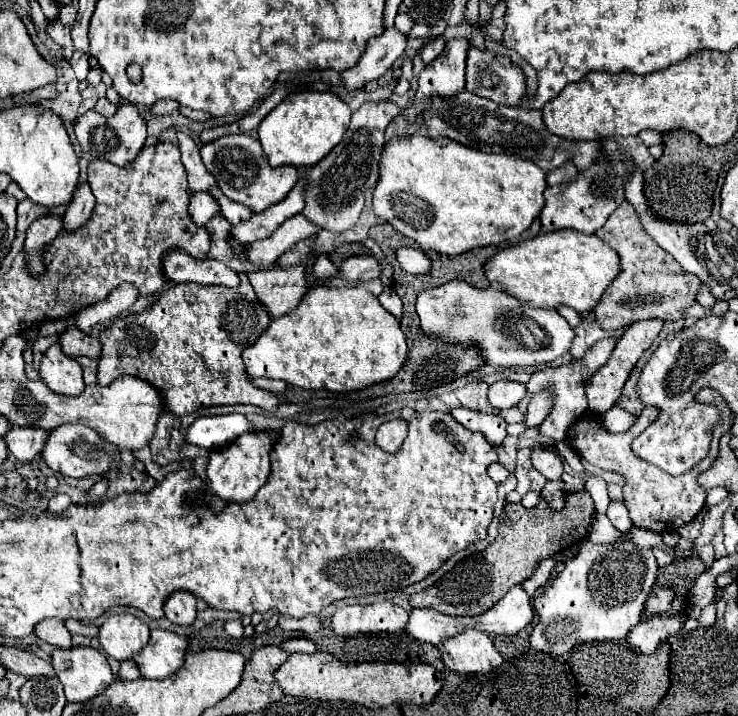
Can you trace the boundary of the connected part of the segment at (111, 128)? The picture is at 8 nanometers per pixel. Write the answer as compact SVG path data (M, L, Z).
M123 103L119 111L109 119L105 119L95 111L87 111L77 119L75 135L83 151L91 153L93 157L109 159L115 165L127 165L137 157L137 151L143 147L147 139L147 121L137 113L137 107L133 103Z

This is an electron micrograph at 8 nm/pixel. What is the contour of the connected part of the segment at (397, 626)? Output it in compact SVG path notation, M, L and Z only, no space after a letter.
M377 601L371 605L349 605L335 611L331 627L337 635L357 633L401 633L407 625L407 611L391 601Z

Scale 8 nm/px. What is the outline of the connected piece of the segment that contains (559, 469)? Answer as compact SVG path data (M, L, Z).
M535 447L531 453L531 463L539 473L543 473L551 481L559 481L563 475L563 459L555 449Z

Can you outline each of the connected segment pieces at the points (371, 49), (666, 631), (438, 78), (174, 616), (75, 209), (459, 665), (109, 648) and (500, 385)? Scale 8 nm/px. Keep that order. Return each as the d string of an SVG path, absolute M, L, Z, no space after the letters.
M385 29L383 35L373 37L367 43L367 49L357 65L341 73L343 85L355 89L373 79L379 79L403 55L405 45L407 45L405 35L401 35L397 29Z
M677 615L671 619L649 619L649 621L641 621L637 623L625 637L625 641L639 649L641 653L653 653L657 649L657 645L665 639L669 639L671 635L677 635L681 631L681 625L685 623L687 615Z
M451 39L445 45L441 57L433 63L425 65L419 75L419 89L413 99L413 105L407 111L409 121L417 115L423 115L429 109L429 101L433 95L455 95L465 87L465 57L467 57L467 41L465 39Z
M179 589L177 593L169 595L167 601L165 601L165 617L177 625L189 625L195 621L195 603L197 603L197 597L189 591L183 591Z
M89 183L79 185L77 191L75 191L75 195L73 195L73 199L71 199L71 203L69 203L69 209L65 211L63 227L69 229L69 231L79 229L91 217L93 207L95 207L95 197L91 193Z
M469 629L451 637L451 641L445 641L441 647L441 659L447 669L459 675L491 673L503 663L503 657L495 649L493 641L477 629Z
M111 615L99 629L103 649L117 661L133 659L149 643L149 627L133 615Z
M497 381L497 383L489 385L489 403L499 411L511 409L521 403L521 399L525 397L525 391L527 391L527 387L523 383Z

